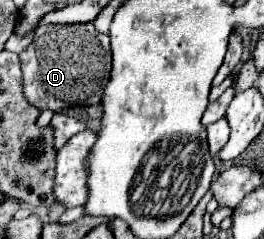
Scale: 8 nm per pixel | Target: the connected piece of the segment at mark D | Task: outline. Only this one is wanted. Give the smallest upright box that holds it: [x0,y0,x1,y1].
[20,24,110,110]

